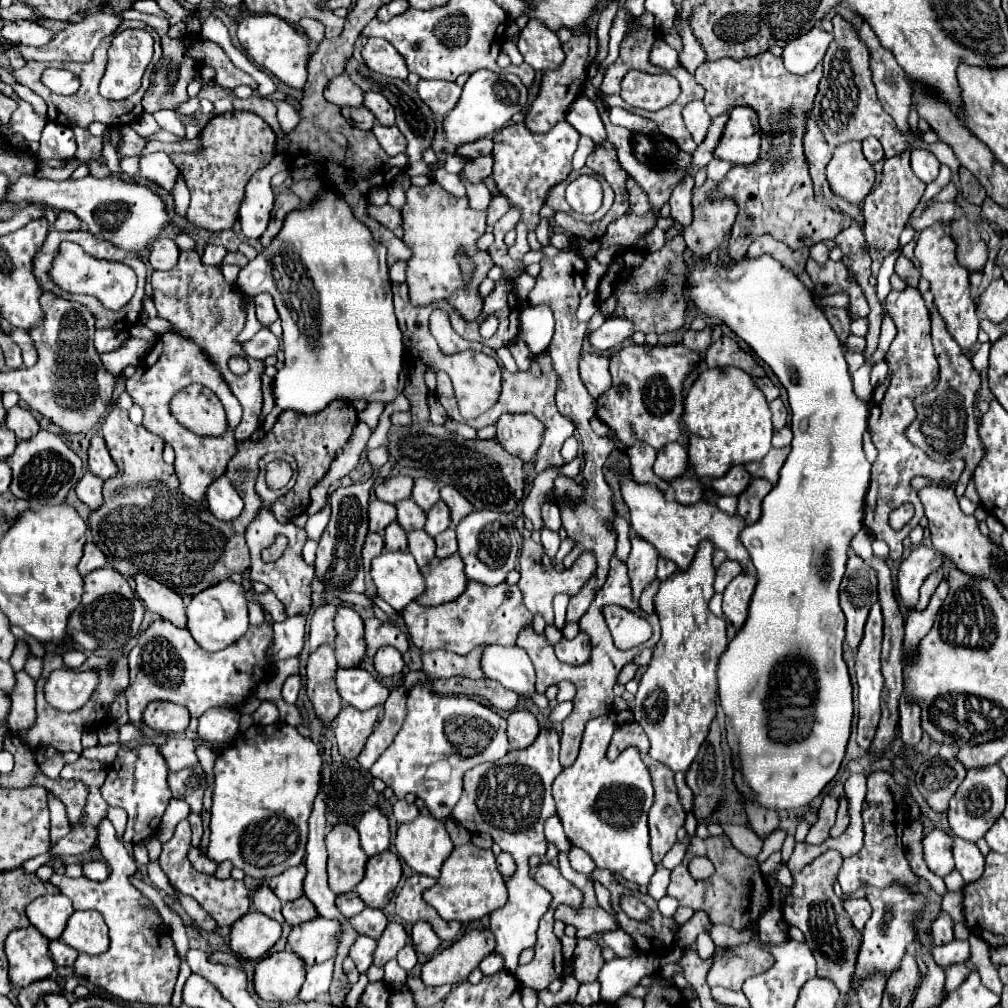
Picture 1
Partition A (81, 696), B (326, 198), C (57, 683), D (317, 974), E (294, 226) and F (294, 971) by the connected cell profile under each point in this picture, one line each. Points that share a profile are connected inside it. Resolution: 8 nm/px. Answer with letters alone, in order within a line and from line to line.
A C
B E
D
F

